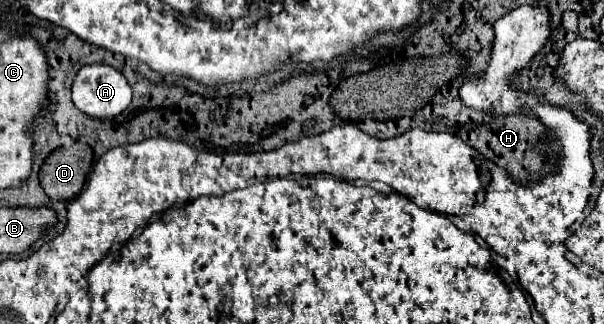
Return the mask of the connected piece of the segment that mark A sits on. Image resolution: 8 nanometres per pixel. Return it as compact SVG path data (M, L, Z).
M85 65L73 81L73 103L91 119L113 119L131 103L131 85L111 65Z

